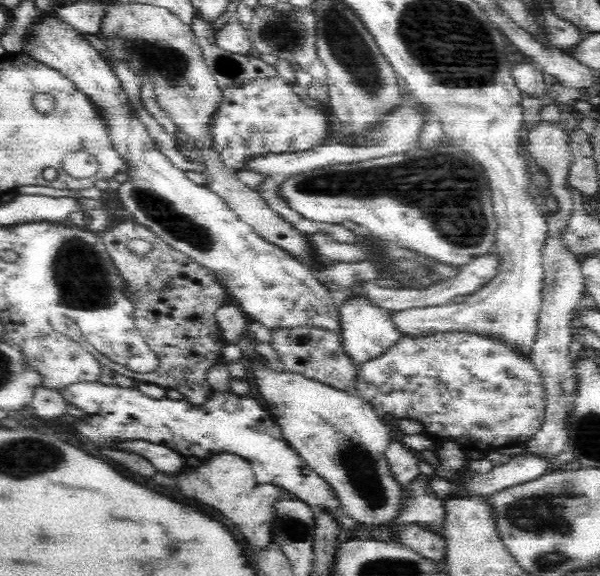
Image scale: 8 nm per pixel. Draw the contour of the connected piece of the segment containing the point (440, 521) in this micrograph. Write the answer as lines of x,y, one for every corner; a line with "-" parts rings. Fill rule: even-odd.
420,475
409,487
403,489
416,493
416,498
405,506
405,509
393,520
385,523
381,529
387,533
399,532
403,526
410,524
419,525
424,531
441,536
446,521
446,509
444,503
435,500
433,496
425,494
423,487
427,483
427,476

